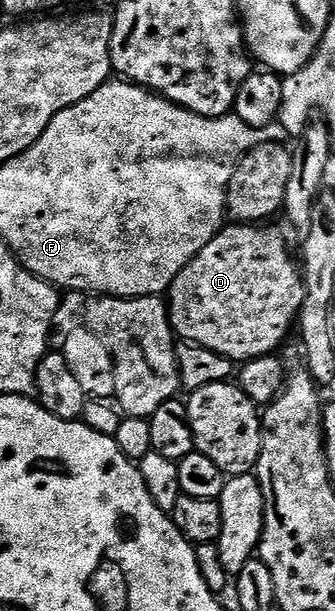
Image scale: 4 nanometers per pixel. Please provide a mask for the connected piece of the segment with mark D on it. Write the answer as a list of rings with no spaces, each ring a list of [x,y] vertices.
[[[231,223],[220,229],[219,233],[205,248],[198,253],[193,260],[177,275],[177,279],[171,284],[169,290],[169,312],[171,314],[171,328],[176,338],[187,343],[194,343],[205,347],[214,353],[220,353],[227,357],[232,363],[242,363],[252,361],[258,357],[269,357],[276,352],[275,348],[287,337],[287,332],[292,332],[296,324],[299,309],[305,299],[305,287],[303,286],[303,275],[300,266],[291,258],[291,249],[287,246],[287,241],[275,229],[270,229],[267,223]]]

